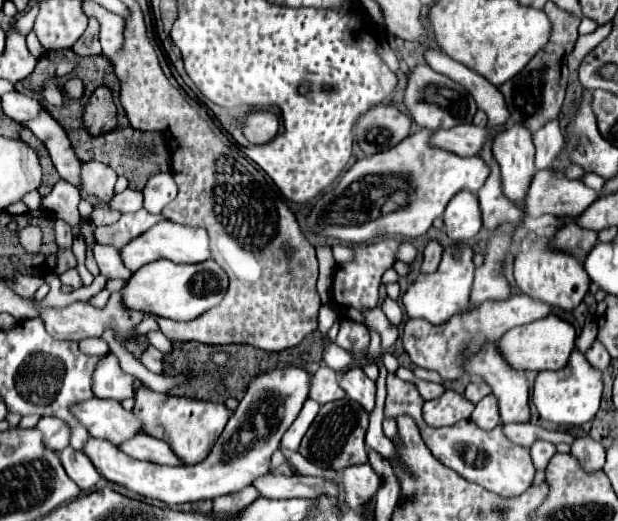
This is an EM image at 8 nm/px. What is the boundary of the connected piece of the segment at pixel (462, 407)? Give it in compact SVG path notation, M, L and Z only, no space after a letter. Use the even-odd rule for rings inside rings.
M445 391L441 397L431 399L423 405L423 419L427 425L441 427L453 425L461 419L469 419L475 405L455 391Z

